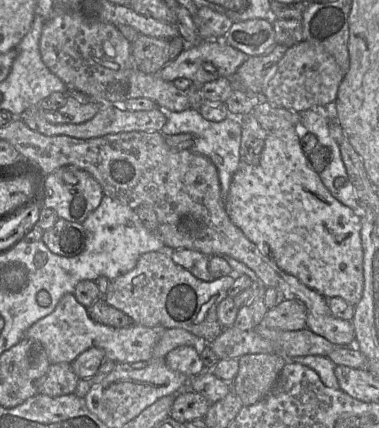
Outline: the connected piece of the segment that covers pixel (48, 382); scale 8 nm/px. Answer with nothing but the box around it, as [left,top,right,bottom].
[37,363,79,397]

